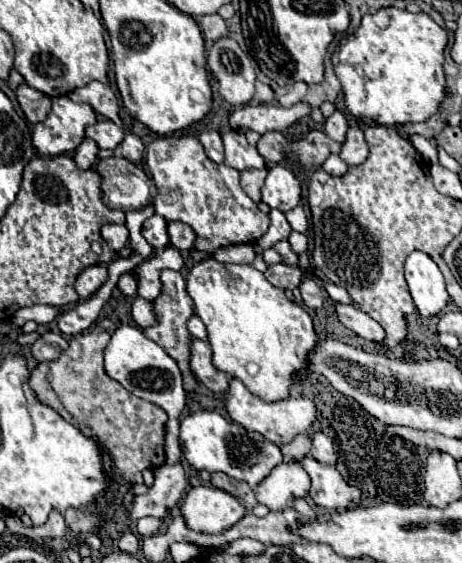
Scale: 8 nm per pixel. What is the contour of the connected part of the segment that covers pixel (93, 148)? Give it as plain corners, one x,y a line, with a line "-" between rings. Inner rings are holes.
84,139
82,145
74,153
74,161
80,169
92,169
96,159
98,159
98,145
92,139

